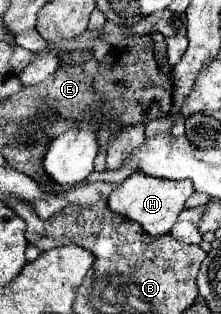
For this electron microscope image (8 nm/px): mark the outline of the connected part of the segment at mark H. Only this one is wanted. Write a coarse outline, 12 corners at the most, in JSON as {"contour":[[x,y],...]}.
{"contour":[[127,177],[111,211],[165,235],[193,193],[189,179]]}

